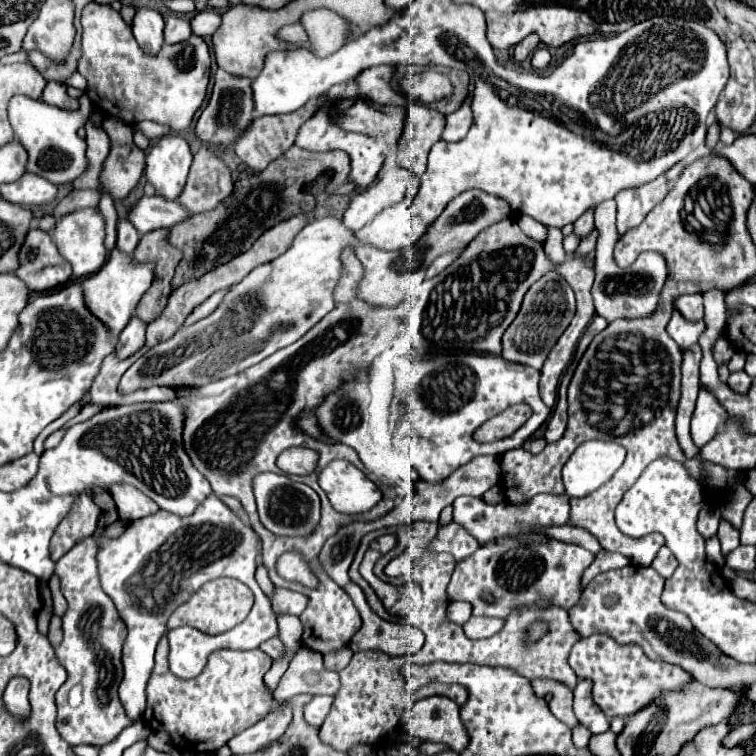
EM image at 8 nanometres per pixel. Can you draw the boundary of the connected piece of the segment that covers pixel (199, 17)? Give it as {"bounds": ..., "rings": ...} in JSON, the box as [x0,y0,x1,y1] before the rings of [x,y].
{"bounds":[190,10,222,38],"rings":[[[202,10],[190,22],[192,32],[196,36],[202,36],[202,38],[212,36],[220,24],[222,24],[222,14],[218,10]]]}

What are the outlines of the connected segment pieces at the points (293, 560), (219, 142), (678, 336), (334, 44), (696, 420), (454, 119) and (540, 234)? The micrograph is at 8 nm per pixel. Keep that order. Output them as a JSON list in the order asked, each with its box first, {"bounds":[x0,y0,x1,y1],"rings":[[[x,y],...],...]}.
[{"bounds":[278,552,320,588],"rings":[[[300,552],[282,554],[278,560],[278,574],[284,580],[292,580],[292,582],[298,582],[308,588],[318,588],[318,584],[320,584],[318,576],[312,572],[310,564],[304,560],[304,556]]]},{"bounds":[196,68,252,146],"rings":[[[218,68],[216,76],[214,76],[214,92],[196,124],[196,134],[200,140],[204,140],[206,144],[212,144],[212,146],[228,146],[230,142],[234,142],[240,136],[240,132],[248,126],[248,122],[252,122],[250,82],[252,80],[248,80],[248,78],[234,76],[222,68]]]},{"bounds":[668,310,706,350],"rings":[[[678,310],[672,312],[672,318],[668,322],[668,334],[676,340],[676,344],[686,350],[694,344],[698,344],[702,332],[706,330],[706,322],[702,320],[688,320]]]},{"bounds":[304,8,348,56],"rings":[[[318,8],[304,12],[304,26],[308,30],[308,36],[314,46],[316,56],[328,56],[336,50],[340,50],[348,40],[348,22],[340,14]]]},{"bounds":[690,386,728,446],"rings":[[[700,386],[696,410],[692,414],[692,428],[690,428],[694,444],[696,446],[708,444],[726,422],[726,416],[728,414],[724,406],[718,402],[718,398],[712,396],[712,392],[708,392],[706,386]]]},{"bounds":[442,102,472,142],"rings":[[[468,102],[462,104],[456,112],[448,114],[446,120],[448,120],[448,124],[446,124],[446,130],[442,134],[442,140],[448,140],[448,142],[462,140],[472,126],[472,108],[470,108],[470,104]]]},{"bounds":[518,214,546,242],"rings":[[[526,214],[518,216],[518,224],[520,224],[522,230],[524,230],[528,236],[532,236],[534,240],[540,240],[540,242],[546,240],[546,228],[544,228],[540,222],[536,222],[532,216],[526,216]]]}]

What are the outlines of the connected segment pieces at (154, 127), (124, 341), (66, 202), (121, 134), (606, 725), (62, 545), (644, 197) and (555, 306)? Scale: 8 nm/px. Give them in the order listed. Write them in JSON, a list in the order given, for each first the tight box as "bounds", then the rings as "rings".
[{"bounds":[134,122,168,140],"rings":[[[144,122],[144,124],[136,124],[134,132],[142,132],[149,140],[156,140],[168,134],[168,128],[160,126],[160,124],[152,124],[152,122]]]},{"bounds":[116,316,146,358],"rings":[[[132,316],[126,328],[118,336],[116,354],[120,358],[128,358],[134,352],[138,352],[144,346],[144,332],[146,332],[146,324],[138,316]]]},{"bounds":[54,190,100,218],"rings":[[[72,190],[66,198],[62,198],[56,208],[54,208],[54,216],[60,218],[68,212],[80,210],[80,208],[88,208],[88,206],[98,206],[100,200],[100,190]]]},{"bounds":[102,117,144,200],"rings":[[[109,117],[102,126],[111,144],[102,168],[102,188],[108,188],[114,200],[120,200],[138,184],[144,172],[144,154],[132,142],[132,128],[120,118]]]},{"bounds":[574,678,610,734],"rings":[[[580,678],[574,686],[574,714],[582,726],[586,726],[592,734],[600,734],[610,730],[610,720],[598,708],[592,698],[592,680]]]},{"bounds":[50,494,100,562],"rings":[[[88,494],[78,496],[72,510],[60,522],[60,526],[56,528],[56,532],[52,536],[52,544],[50,544],[52,560],[58,562],[76,542],[92,536],[96,530],[98,516],[100,516],[100,508],[96,504],[92,504],[90,496]]]},{"bounds":[614,176,668,236],"rings":[[[658,176],[650,184],[620,190],[614,198],[617,205],[616,227],[619,236],[638,226],[642,218],[666,196],[666,192],[668,182],[664,176]]]},{"bounds":[502,272,576,370],"rings":[[[548,272],[546,276],[542,276],[538,282],[534,282],[530,286],[530,290],[524,296],[518,316],[508,326],[508,332],[504,332],[502,358],[540,370],[548,352],[552,350],[556,340],[562,336],[562,332],[568,328],[570,320],[574,318],[574,312],[576,312],[574,290],[570,290],[570,284],[566,284],[566,280],[560,274]]]}]

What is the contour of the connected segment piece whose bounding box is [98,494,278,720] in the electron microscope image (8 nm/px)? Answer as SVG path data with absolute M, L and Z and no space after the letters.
M210 494L192 516L180 518L170 512L158 510L152 516L134 520L128 524L120 538L104 538L100 546L98 576L102 590L112 598L120 618L128 628L128 636L122 650L124 680L120 684L120 700L126 714L138 720L146 708L146 686L154 668L154 650L164 634L166 620L174 608L188 600L186 594L194 594L202 584L230 576L246 584L254 592L254 606L242 624L218 634L218 650L252 650L262 642L278 636L278 624L266 594L260 590L254 572L258 560L258 536L244 524L226 504Z

